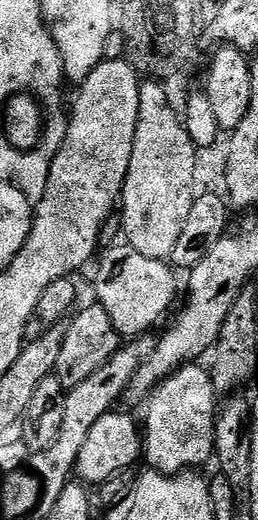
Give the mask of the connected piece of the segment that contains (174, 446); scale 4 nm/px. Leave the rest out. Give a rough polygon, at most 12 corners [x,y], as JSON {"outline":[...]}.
{"outline":[[184,365],[147,398],[155,472],[213,460],[218,394]]}

